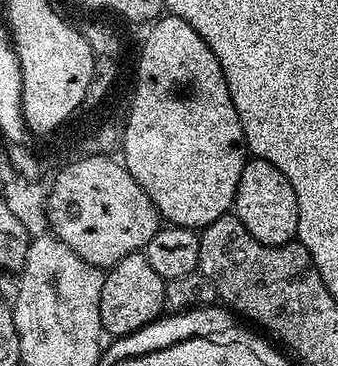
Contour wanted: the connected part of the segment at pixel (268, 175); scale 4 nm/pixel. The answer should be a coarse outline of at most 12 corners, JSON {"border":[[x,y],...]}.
{"border":[[249,159],[233,213],[261,243],[296,240],[297,195],[265,159]]}

